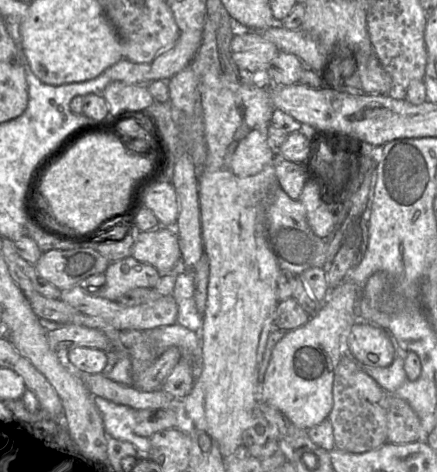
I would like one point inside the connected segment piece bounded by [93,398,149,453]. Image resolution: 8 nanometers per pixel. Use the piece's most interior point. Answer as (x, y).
(118, 420)

